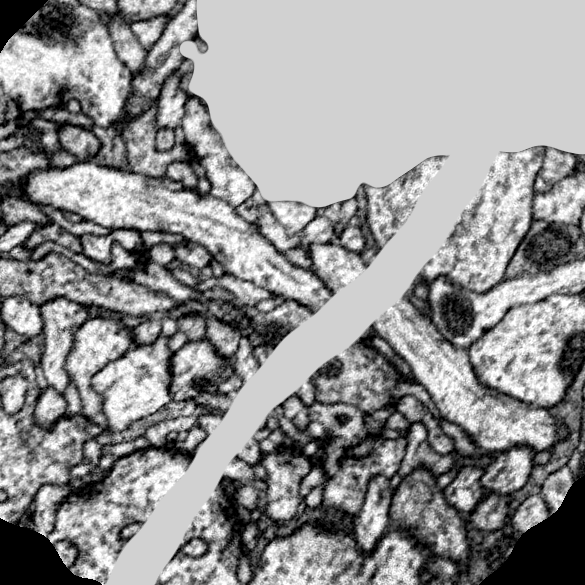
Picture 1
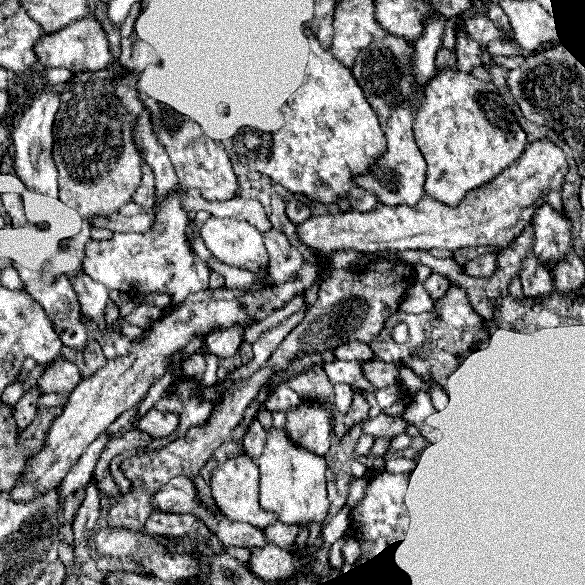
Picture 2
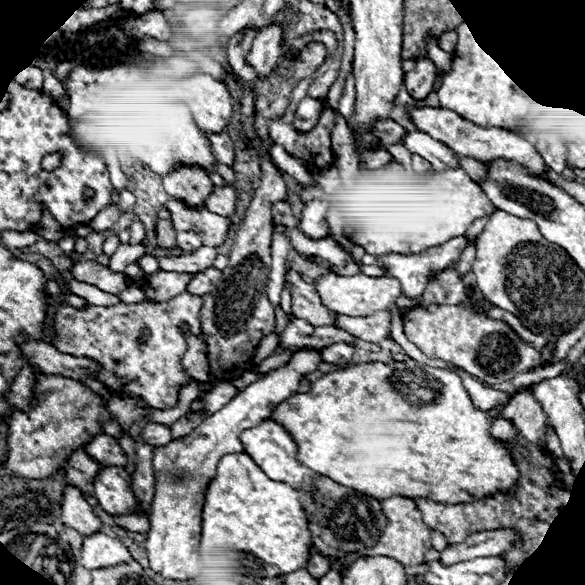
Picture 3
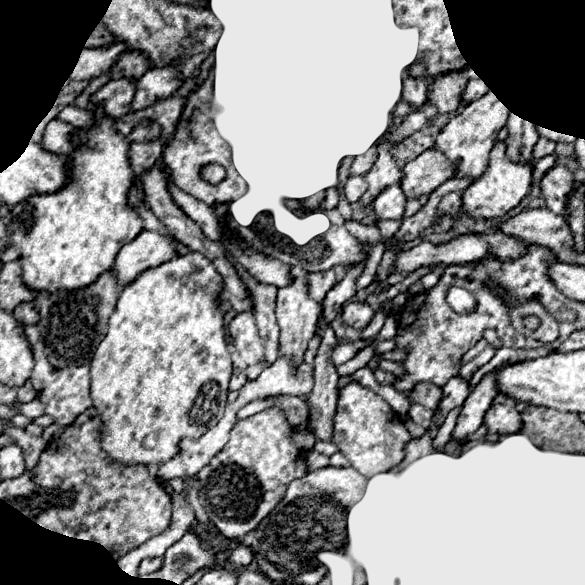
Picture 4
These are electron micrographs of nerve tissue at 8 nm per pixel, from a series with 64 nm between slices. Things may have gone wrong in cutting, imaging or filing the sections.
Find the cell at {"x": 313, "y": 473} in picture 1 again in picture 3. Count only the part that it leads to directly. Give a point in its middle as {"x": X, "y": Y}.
{"x": 93, "y": 296}

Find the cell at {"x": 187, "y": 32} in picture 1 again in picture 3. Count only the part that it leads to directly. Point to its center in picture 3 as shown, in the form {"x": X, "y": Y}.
{"x": 465, "y": 139}

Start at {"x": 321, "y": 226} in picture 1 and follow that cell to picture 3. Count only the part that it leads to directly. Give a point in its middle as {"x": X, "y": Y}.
{"x": 305, "y": 304}

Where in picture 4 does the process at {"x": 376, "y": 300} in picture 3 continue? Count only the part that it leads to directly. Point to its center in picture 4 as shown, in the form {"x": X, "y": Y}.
{"x": 296, "y": 312}

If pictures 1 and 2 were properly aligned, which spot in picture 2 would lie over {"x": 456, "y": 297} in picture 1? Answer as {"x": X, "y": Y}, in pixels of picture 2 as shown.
{"x": 369, "y": 169}

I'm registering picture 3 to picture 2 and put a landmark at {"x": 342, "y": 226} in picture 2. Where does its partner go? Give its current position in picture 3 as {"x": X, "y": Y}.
{"x": 295, "y": 376}

